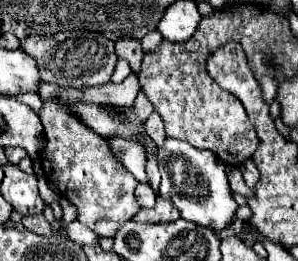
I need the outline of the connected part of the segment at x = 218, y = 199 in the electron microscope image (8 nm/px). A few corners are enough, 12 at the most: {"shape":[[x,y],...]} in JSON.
{"shape":[[176,138],[156,146],[160,194],[212,230],[236,208],[222,160]]}

